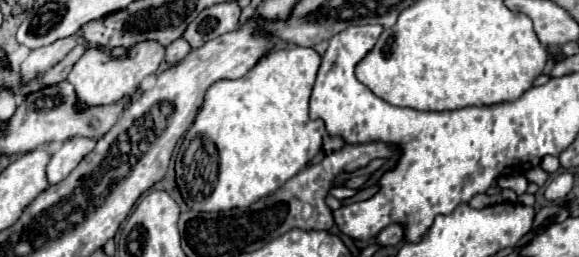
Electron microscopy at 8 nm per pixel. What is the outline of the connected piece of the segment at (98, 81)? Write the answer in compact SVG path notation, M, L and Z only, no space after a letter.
M140 41L126 55L113 57L98 45L90 46L72 67L68 81L74 85L80 105L106 105L132 95L132 101L138 101L144 91L150 91L149 74L156 72L164 61L164 45L160 41Z

